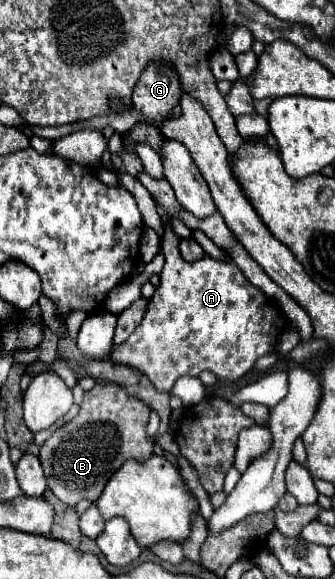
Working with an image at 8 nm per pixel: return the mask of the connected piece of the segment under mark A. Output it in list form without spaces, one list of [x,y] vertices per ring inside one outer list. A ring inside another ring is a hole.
[[[164,226],[164,242],[162,250],[166,256],[164,268],[160,272],[160,286],[156,288],[146,316],[142,324],[134,330],[134,334],[120,346],[112,350],[112,360],[118,364],[128,364],[140,370],[158,392],[170,392],[176,378],[188,374],[198,376],[208,370],[214,372],[218,380],[230,382],[242,378],[256,360],[264,354],[270,354],[278,346],[278,338],[284,332],[288,320],[282,310],[272,302],[264,292],[252,286],[246,276],[238,270],[238,266],[228,258],[228,262],[214,260],[212,256],[204,256],[204,260],[196,264],[188,264],[182,260],[178,252],[178,242],[174,240],[174,232],[170,226]]]

